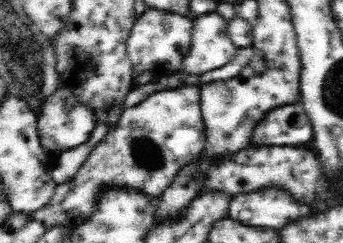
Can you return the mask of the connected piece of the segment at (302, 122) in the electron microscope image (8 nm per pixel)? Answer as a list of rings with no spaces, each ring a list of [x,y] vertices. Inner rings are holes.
[[[301,103],[267,111],[252,129],[251,142],[297,146],[313,139],[314,130]]]

